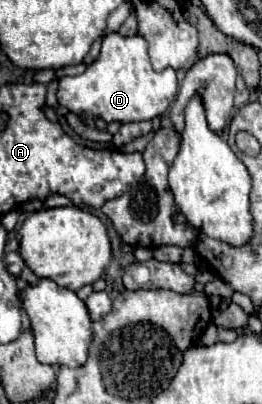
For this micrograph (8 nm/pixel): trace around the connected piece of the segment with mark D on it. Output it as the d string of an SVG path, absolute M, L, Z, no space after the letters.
M105 34L101 56L83 74L63 76L57 86L57 100L81 118L103 118L105 122L141 122L161 116L175 100L177 74L173 68L155 72L147 54L147 40L141 34Z

